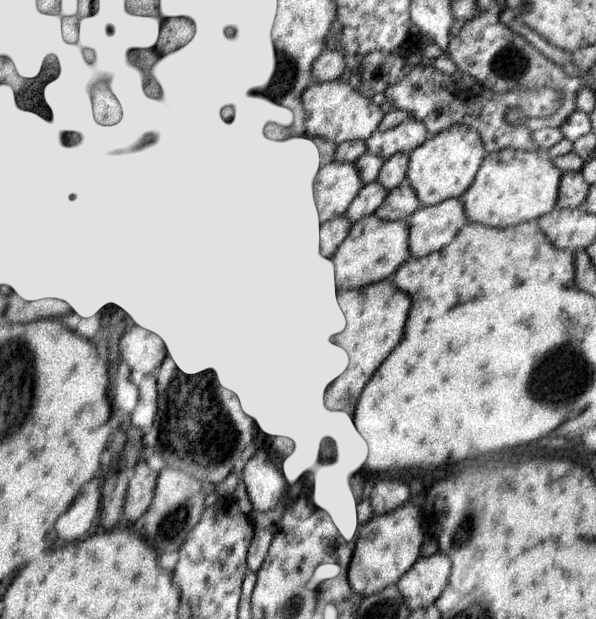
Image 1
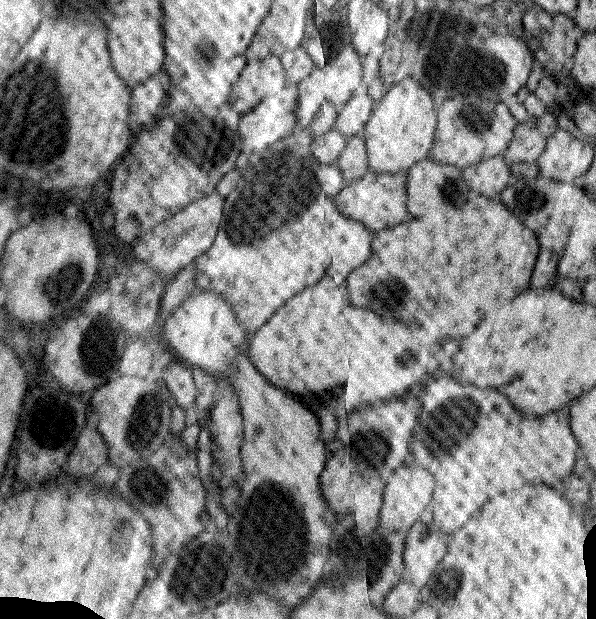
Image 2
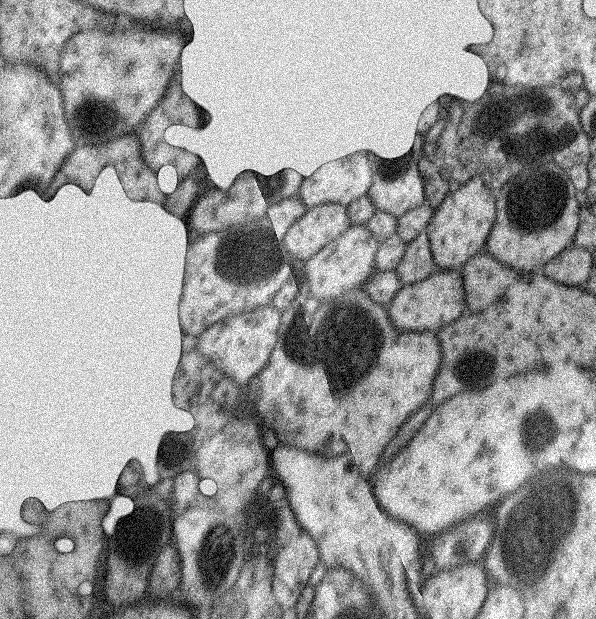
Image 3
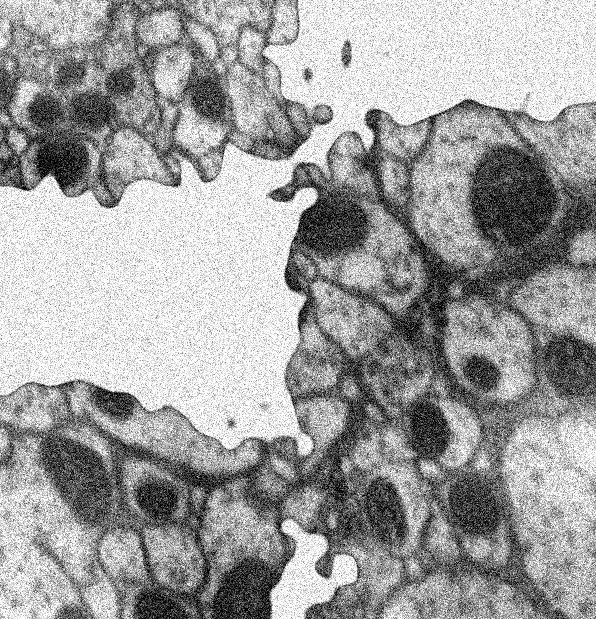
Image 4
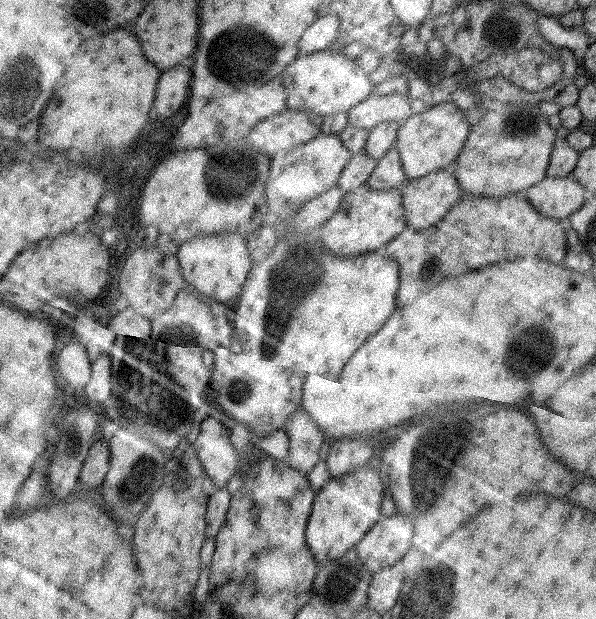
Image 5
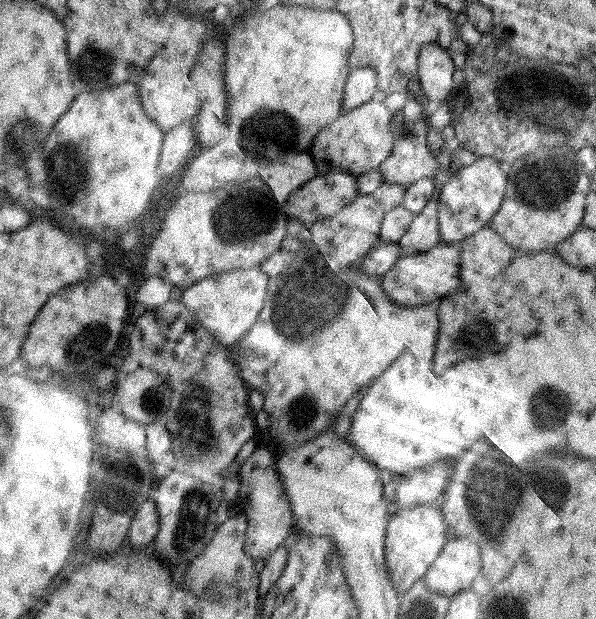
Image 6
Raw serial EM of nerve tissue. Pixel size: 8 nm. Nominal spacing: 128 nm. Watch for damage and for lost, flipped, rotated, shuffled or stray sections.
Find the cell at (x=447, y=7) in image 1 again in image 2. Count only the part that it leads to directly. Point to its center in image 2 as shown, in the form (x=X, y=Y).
(x=367, y=24)

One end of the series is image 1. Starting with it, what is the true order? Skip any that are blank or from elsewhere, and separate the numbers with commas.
1, 5, 6, 3, 4, 2

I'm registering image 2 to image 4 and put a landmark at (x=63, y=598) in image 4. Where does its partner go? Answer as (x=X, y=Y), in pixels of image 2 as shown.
(x=462, y=554)

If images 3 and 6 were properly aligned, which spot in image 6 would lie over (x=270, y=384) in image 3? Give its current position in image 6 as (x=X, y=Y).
(x=257, y=343)

